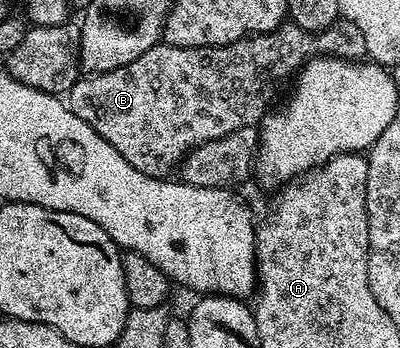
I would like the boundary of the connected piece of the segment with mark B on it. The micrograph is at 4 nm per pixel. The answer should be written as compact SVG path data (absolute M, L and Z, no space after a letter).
M291 20L273 30L271 34L257 34L225 46L203 46L202 48L182 48L157 44L150 52L142 52L138 60L122 64L110 72L77 78L66 95L69 108L86 120L114 152L126 159L126 164L134 164L138 172L151 178L168 178L184 161L184 157L196 146L201 146L222 136L230 136L247 126L256 126L269 113L276 86L283 78L291 79L310 56L331 56L345 60L360 60L367 55L366 39L354 24L338 21L321 34L307 34Z

